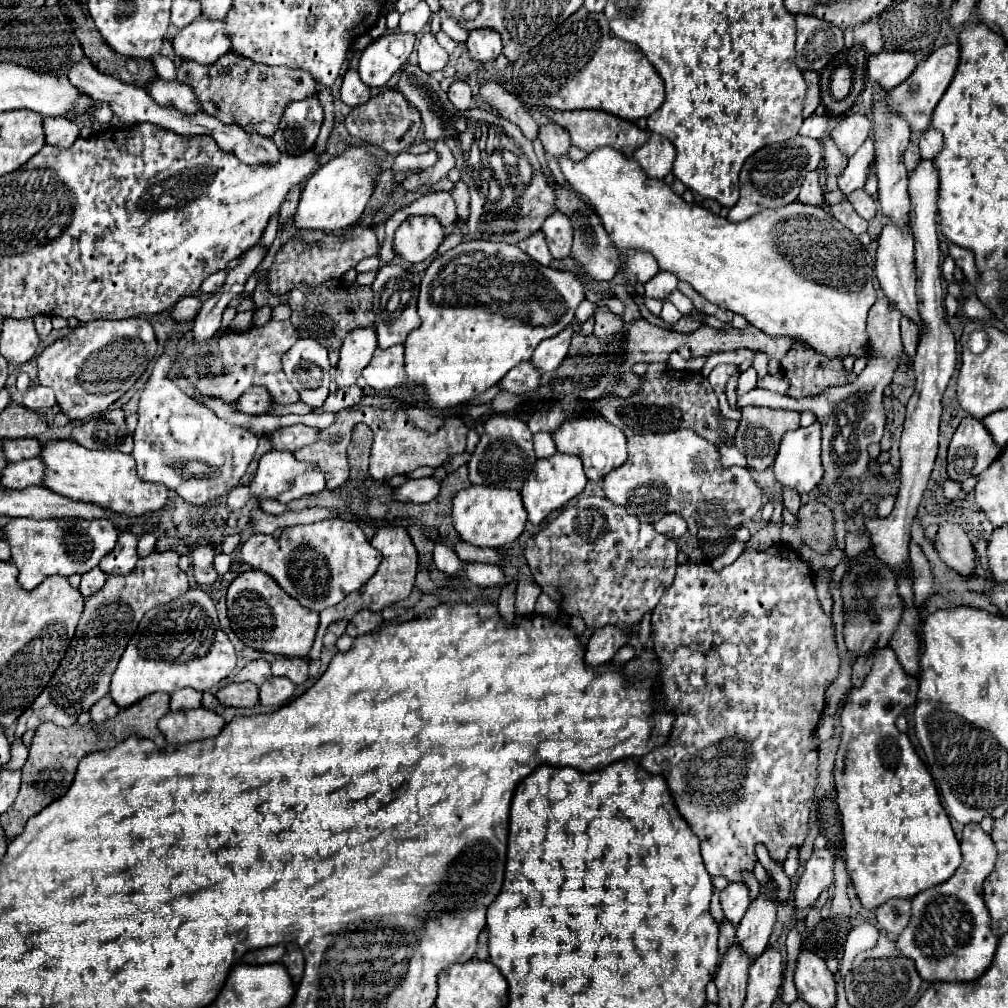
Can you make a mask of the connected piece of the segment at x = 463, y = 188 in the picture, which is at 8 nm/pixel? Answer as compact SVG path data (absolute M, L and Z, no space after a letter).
M459 180L457 186L451 190L451 196L457 204L457 220L461 220L465 224L467 218L469 218L469 190L467 190L467 184L463 180Z

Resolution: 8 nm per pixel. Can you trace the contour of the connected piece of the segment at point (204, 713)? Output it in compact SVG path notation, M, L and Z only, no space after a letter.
M207 708L169 712L159 720L159 730L169 744L187 744L215 738L223 730L223 726L225 720Z

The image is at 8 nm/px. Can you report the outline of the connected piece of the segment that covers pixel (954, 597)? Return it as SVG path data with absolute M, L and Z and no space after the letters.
M919 518L913 520L913 526L911 526L911 538L913 542L917 542L923 550L923 554L927 556L927 560L931 562L931 570L935 572L935 592L933 596L927 598L925 602L925 608L929 612L937 612L941 608L955 608L955 606L971 606L971 608L977 608L977 610L987 610L991 614L997 614L1001 616L999 608L981 592L973 592L965 586L965 580L953 572L937 554L935 550L935 544L933 540L927 540L925 538L925 528L921 526Z

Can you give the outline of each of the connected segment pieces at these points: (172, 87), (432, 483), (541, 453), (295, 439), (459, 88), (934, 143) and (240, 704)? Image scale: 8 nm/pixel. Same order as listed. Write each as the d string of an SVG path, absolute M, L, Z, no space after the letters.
M157 76L153 82L149 82L145 86L145 90L161 106L175 106L183 114L195 114L201 108L199 100L195 100L193 90L177 80L167 82L167 80Z
M421 478L421 480L407 480L399 488L395 488L393 498L399 502L431 502L439 492L439 482L435 478Z
M537 432L533 436L533 448L535 448L537 458L545 458L545 456L551 456L553 452L557 452L555 442L553 442L549 432Z
M293 424L293 426L287 426L287 428L265 432L265 436L271 440L275 450L295 452L297 448L315 442L319 438L319 430L305 426L305 424Z
M455 80L451 86L449 86L449 92L447 92L451 104L455 106L455 110L467 110L469 104L471 104L471 88L467 82L461 82L461 80Z
M927 128L921 138L919 138L919 148L921 148L921 158L925 160L933 160L937 156L937 152L941 150L941 134L935 128Z
M253 682L245 684L227 684L221 690L217 690L217 700L223 706L233 706L233 708L253 708L259 702L259 688Z

